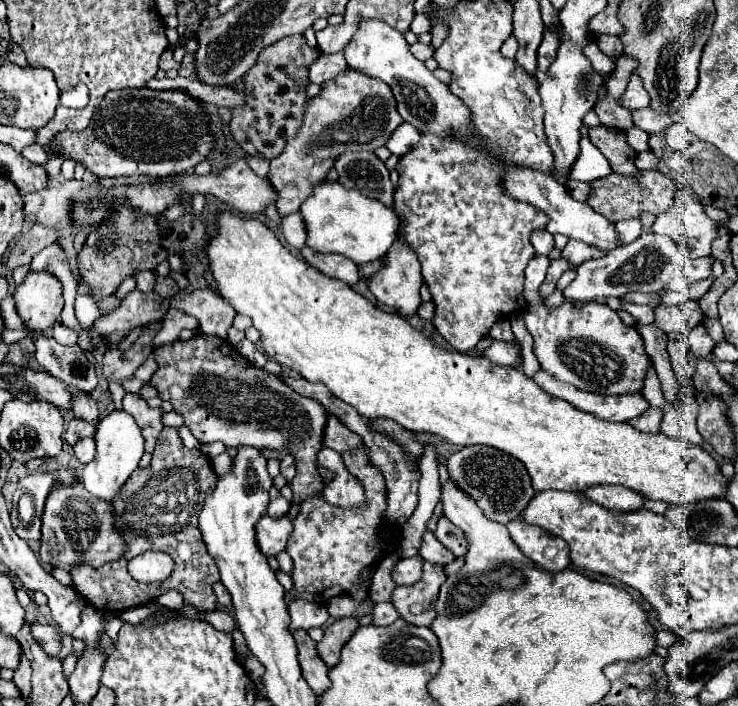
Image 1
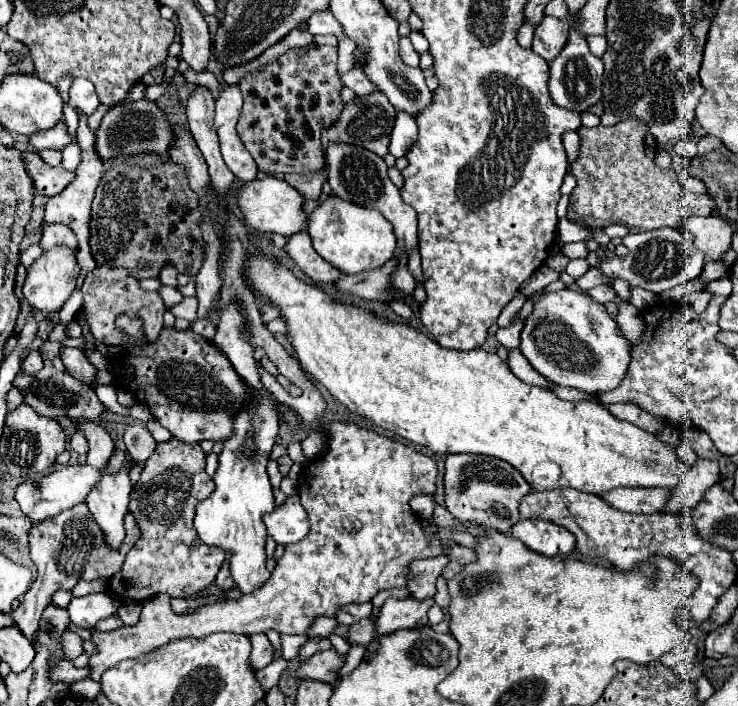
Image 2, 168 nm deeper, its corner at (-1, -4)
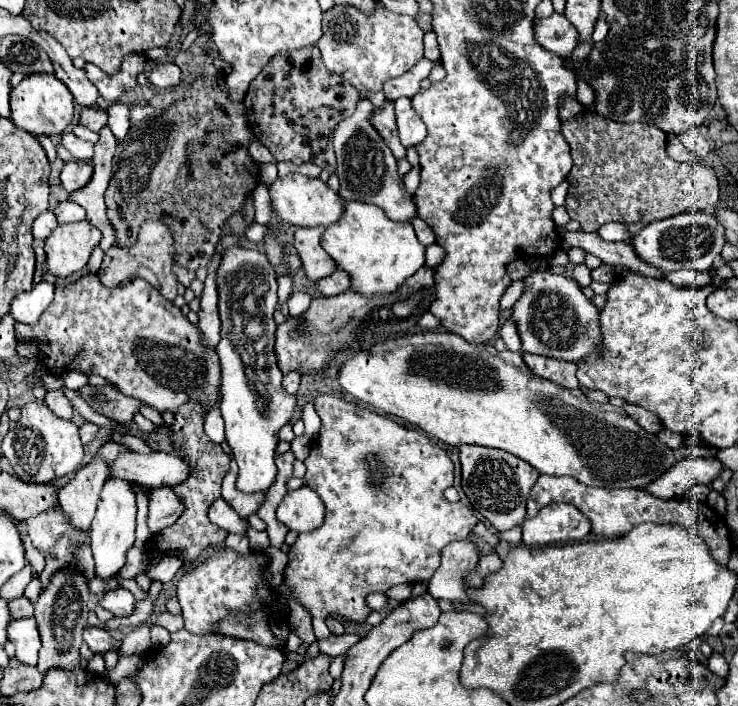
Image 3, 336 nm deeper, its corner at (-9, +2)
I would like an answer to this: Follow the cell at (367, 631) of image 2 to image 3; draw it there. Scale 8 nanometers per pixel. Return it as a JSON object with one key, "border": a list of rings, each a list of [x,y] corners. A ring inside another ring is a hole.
{"border":[[[343,634],[341,638],[329,636],[325,640],[319,640],[319,650],[329,656],[339,656],[339,654],[347,652],[347,648],[351,648],[357,640],[361,640],[357,634]]]}

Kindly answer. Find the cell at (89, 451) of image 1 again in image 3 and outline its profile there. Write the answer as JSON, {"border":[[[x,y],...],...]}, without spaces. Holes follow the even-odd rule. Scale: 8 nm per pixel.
{"border":[[[85,422],[85,424],[79,428],[79,432],[81,432],[81,442],[83,442],[83,444],[89,444],[93,438],[97,438],[99,426],[97,426],[97,424],[91,424],[91,422]]]}

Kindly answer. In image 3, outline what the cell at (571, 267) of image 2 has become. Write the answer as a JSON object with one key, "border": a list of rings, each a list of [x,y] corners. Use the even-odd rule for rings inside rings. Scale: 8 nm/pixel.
{"border":[[[577,264],[573,270],[573,280],[579,286],[589,286],[591,284],[591,270],[585,264]]]}

